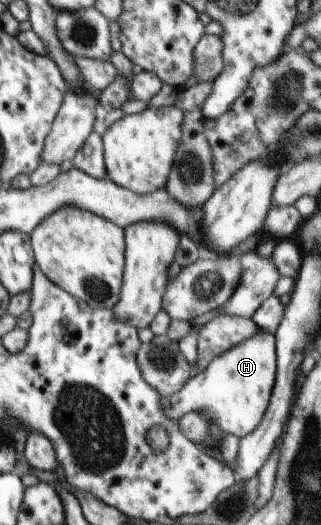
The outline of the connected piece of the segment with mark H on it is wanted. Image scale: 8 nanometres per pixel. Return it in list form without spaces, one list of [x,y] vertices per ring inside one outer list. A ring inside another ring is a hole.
[[[260,330],[254,337],[216,357],[204,371],[192,376],[182,391],[163,397],[163,410],[168,417],[177,420],[190,412],[208,415],[222,433],[246,437],[263,423],[274,395],[277,375],[278,344],[275,334]]]

